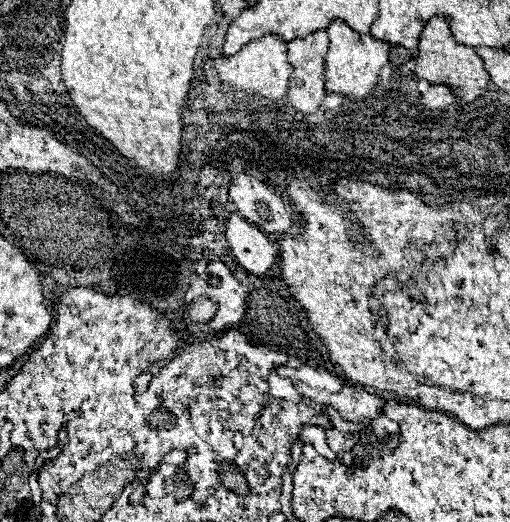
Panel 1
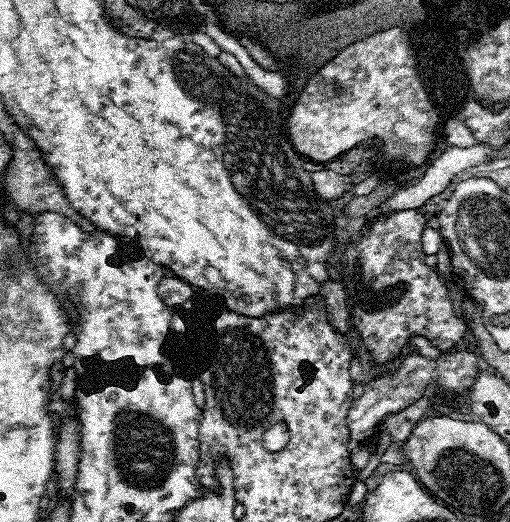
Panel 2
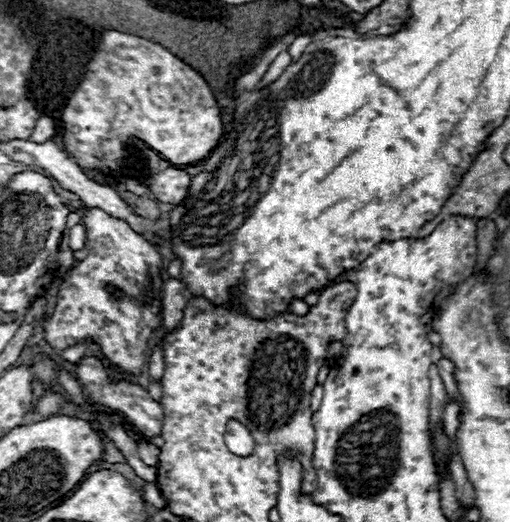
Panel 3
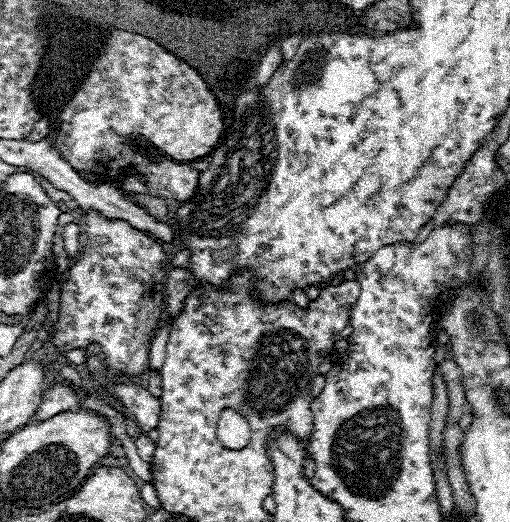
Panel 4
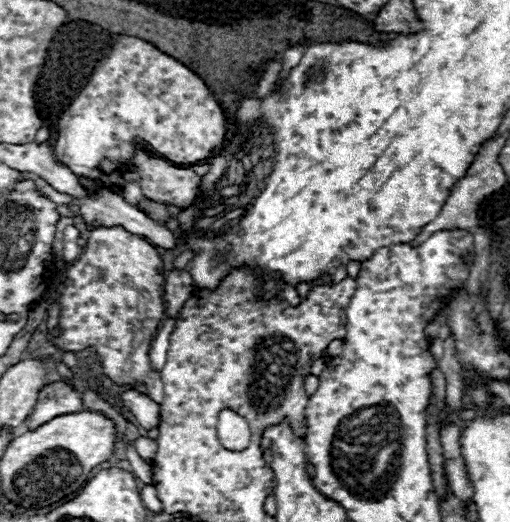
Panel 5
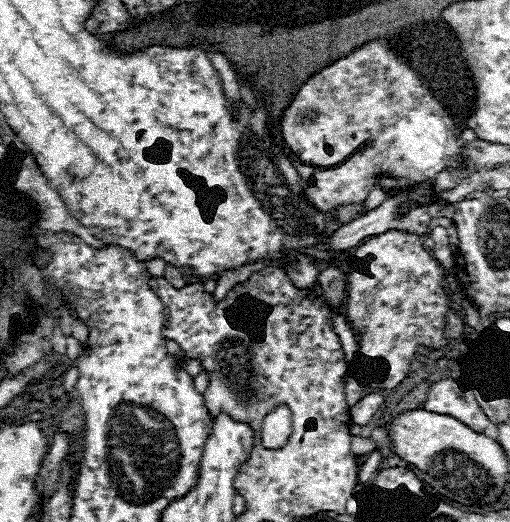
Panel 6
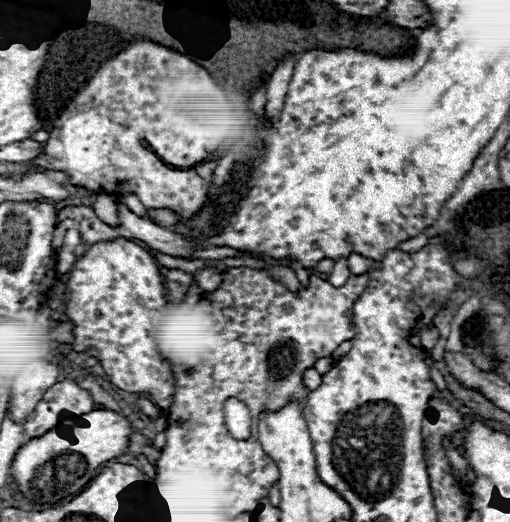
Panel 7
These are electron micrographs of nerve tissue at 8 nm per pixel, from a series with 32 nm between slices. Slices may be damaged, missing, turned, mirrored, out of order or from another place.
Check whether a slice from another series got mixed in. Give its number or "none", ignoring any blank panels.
1

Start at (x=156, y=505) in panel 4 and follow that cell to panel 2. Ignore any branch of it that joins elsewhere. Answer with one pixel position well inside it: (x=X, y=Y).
(x=357, y=493)

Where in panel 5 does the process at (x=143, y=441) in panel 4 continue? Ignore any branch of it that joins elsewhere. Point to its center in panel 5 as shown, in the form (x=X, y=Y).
(x=147, y=449)

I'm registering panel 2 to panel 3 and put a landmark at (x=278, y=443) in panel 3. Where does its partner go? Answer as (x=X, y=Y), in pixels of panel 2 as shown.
(x=237, y=437)

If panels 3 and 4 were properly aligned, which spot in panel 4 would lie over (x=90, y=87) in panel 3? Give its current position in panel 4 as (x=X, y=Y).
(x=92, y=86)

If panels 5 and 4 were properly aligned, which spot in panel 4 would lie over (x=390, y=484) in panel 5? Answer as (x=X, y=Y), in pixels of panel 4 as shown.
(x=391, y=487)

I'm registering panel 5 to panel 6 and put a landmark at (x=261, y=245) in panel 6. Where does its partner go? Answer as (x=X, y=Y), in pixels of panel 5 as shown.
(x=248, y=245)

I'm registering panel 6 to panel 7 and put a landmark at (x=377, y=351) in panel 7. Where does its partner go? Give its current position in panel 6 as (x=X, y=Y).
(x=137, y=349)

